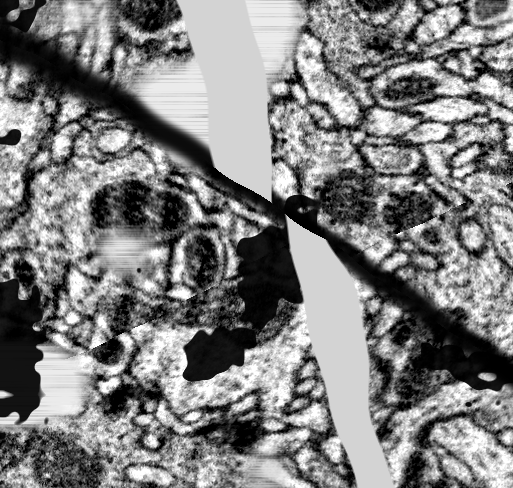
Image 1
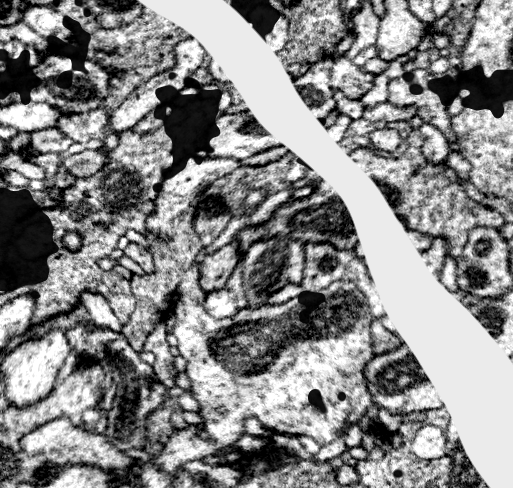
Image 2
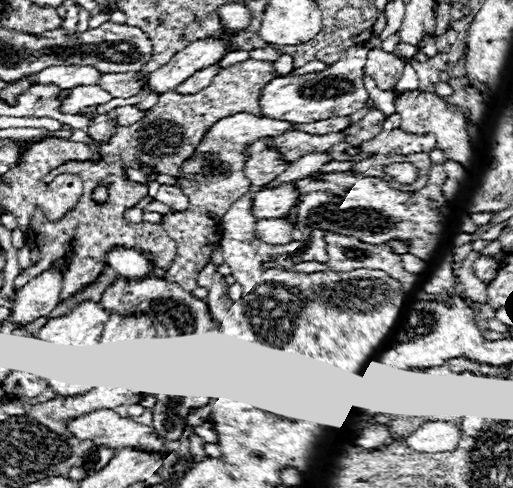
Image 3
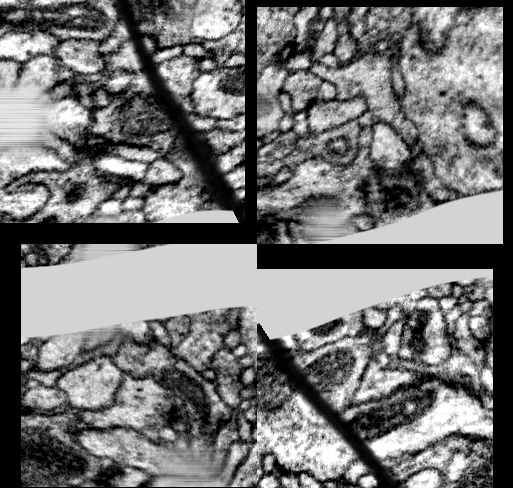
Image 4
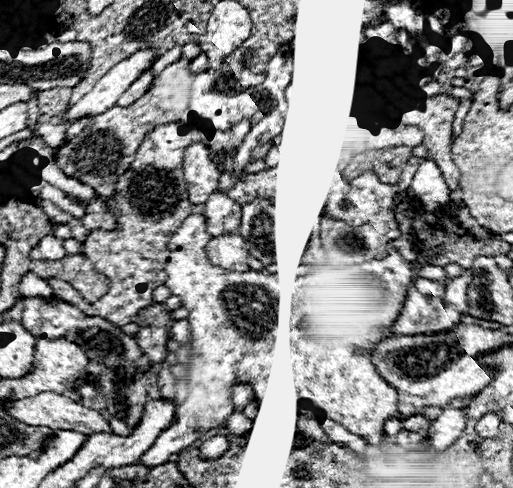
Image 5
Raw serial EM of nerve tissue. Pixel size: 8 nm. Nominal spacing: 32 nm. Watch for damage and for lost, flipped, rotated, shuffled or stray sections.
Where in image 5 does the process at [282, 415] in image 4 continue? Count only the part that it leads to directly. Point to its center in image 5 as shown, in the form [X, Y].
[246, 327]

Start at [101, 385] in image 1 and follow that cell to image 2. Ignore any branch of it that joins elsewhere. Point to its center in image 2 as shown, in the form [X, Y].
[386, 421]

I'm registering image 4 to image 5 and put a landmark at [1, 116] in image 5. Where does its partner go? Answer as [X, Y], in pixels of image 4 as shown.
[23, 72]

